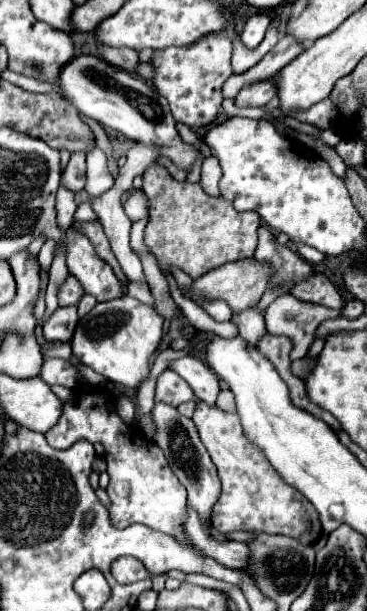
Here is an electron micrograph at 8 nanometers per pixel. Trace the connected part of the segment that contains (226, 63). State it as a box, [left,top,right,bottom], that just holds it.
[151,33,233,129]

